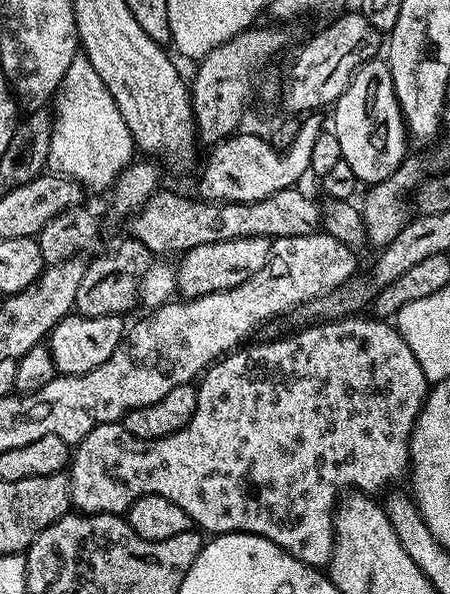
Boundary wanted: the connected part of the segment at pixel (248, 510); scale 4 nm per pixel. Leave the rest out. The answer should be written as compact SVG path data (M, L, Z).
M355 314L340 320L307 324L294 330L298 332L292 333L291 336L270 340L267 344L251 343L241 350L223 356L221 360L211 364L201 377L197 385L196 414L190 419L188 426L184 426L176 434L159 440L141 440L128 434L121 422L96 426L96 430L92 430L84 439L78 441L72 452L68 465L71 505L87 516L117 516L129 512L131 506L142 496L163 496L179 504L203 533L240 532L263 536L300 562L310 564L316 569L329 565L330 555L334 552L334 510L338 507L340 493L343 490L357 490L363 494L374 494L377 488L389 489L397 485L394 483L401 476L403 479L407 475L410 466L410 435L414 429L414 419L420 414L428 391L428 377L424 374L422 364L416 362L416 354L408 350L397 327L382 318L365 320L364 317L365 315Z

